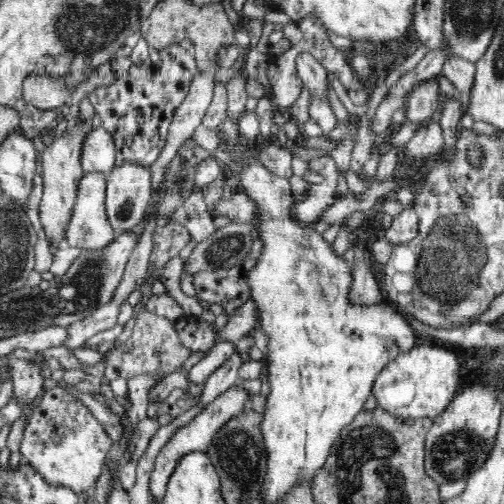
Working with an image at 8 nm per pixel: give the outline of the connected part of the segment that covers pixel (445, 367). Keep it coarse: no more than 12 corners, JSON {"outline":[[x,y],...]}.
{"outline":[[422,341],[386,364],[372,395],[433,420],[458,394],[457,356]]}

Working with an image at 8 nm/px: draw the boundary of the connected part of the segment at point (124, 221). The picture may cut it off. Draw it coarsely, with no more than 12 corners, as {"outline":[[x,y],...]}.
{"outline":[[150,167],[107,175],[105,211],[117,235],[144,218]]}

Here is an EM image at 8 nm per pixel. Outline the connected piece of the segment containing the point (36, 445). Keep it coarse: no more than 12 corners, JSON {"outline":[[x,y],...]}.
{"outline":[[59,386],[27,421],[23,462],[90,494],[113,445]]}

